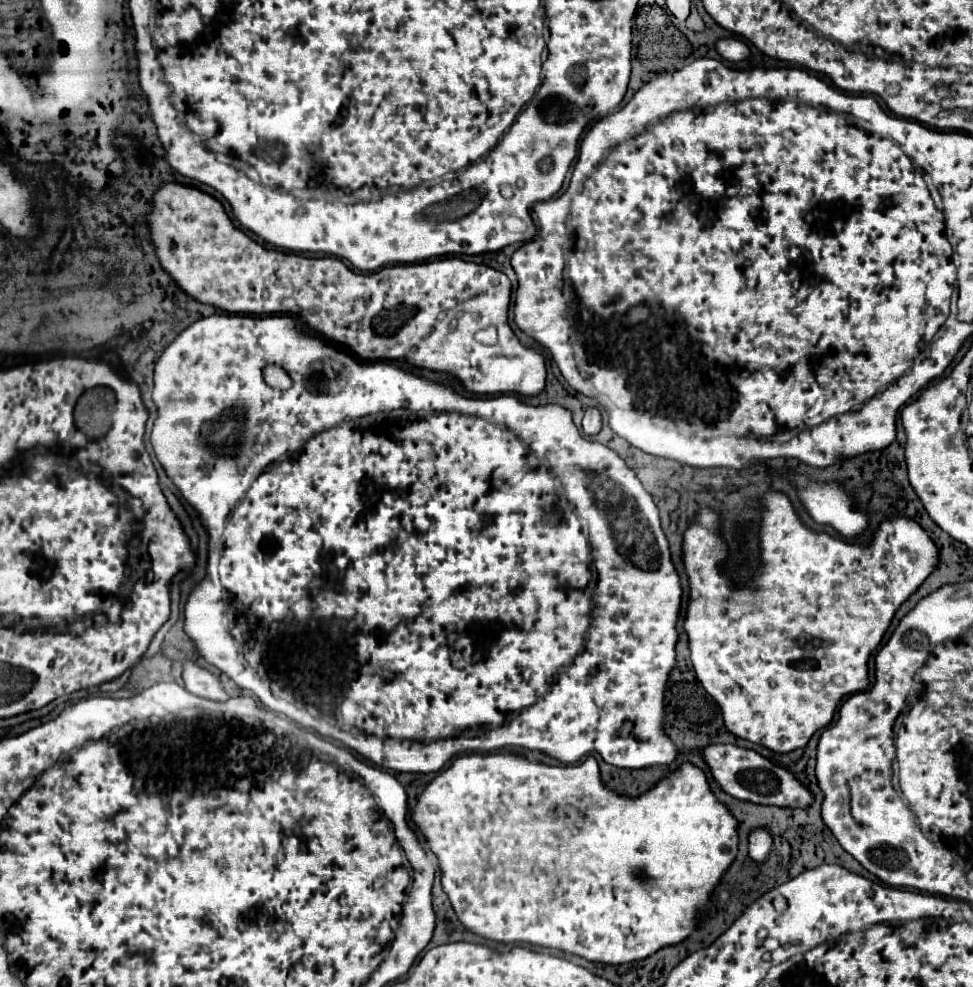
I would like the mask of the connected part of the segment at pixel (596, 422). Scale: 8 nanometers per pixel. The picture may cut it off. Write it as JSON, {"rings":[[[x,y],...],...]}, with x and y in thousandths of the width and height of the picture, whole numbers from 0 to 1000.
{"rings":[[[605,412],[599,422],[601,441],[614,441],[618,437],[618,418],[612,412]]]}

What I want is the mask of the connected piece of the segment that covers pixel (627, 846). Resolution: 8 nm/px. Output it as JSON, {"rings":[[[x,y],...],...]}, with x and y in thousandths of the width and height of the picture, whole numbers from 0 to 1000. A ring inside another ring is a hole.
{"rings":[[[520,760],[503,763],[480,762],[470,767],[459,781],[449,785],[443,791],[441,799],[443,801],[437,801],[424,820],[424,832],[437,846],[443,862],[451,868],[455,903],[461,907],[468,926],[481,943],[513,955],[548,955],[581,966],[597,966],[597,970],[605,974],[630,978],[663,972],[683,957],[698,955],[708,949],[708,945],[716,937],[718,921],[727,915],[731,903],[741,893],[741,887],[757,866],[757,832],[753,830],[749,820],[739,814],[737,807],[731,803],[723,781],[712,777],[710,773],[702,773],[673,799],[661,803],[659,807],[646,810],[622,799],[614,771],[609,767],[603,767],[599,773],[585,777],[562,777],[556,773],[546,773],[540,767]]]}

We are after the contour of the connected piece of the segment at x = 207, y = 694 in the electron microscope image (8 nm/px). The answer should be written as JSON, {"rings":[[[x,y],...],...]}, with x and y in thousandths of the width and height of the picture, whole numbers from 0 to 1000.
{"rings":[[[196,670],[188,674],[187,687],[190,690],[190,698],[198,704],[219,708],[219,710],[233,710],[235,708],[225,686],[215,682],[213,678],[196,672]]]}

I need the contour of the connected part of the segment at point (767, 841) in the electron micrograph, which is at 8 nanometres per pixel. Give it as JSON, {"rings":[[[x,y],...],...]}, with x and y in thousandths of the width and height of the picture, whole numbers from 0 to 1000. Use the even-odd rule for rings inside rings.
{"rings":[[[774,840],[770,844],[770,868],[776,874],[784,874],[794,858],[794,848],[788,840]]]}

